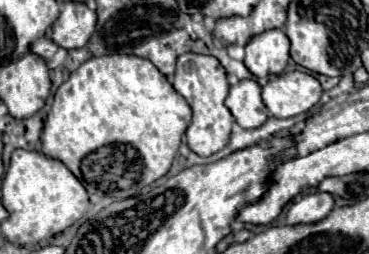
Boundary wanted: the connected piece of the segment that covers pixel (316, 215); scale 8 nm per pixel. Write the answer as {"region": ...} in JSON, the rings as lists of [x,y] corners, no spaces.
{"region":[[[308,193],[294,201],[288,209],[286,223],[288,225],[298,225],[298,223],[316,223],[324,219],[334,207],[334,197],[330,193]]]}

